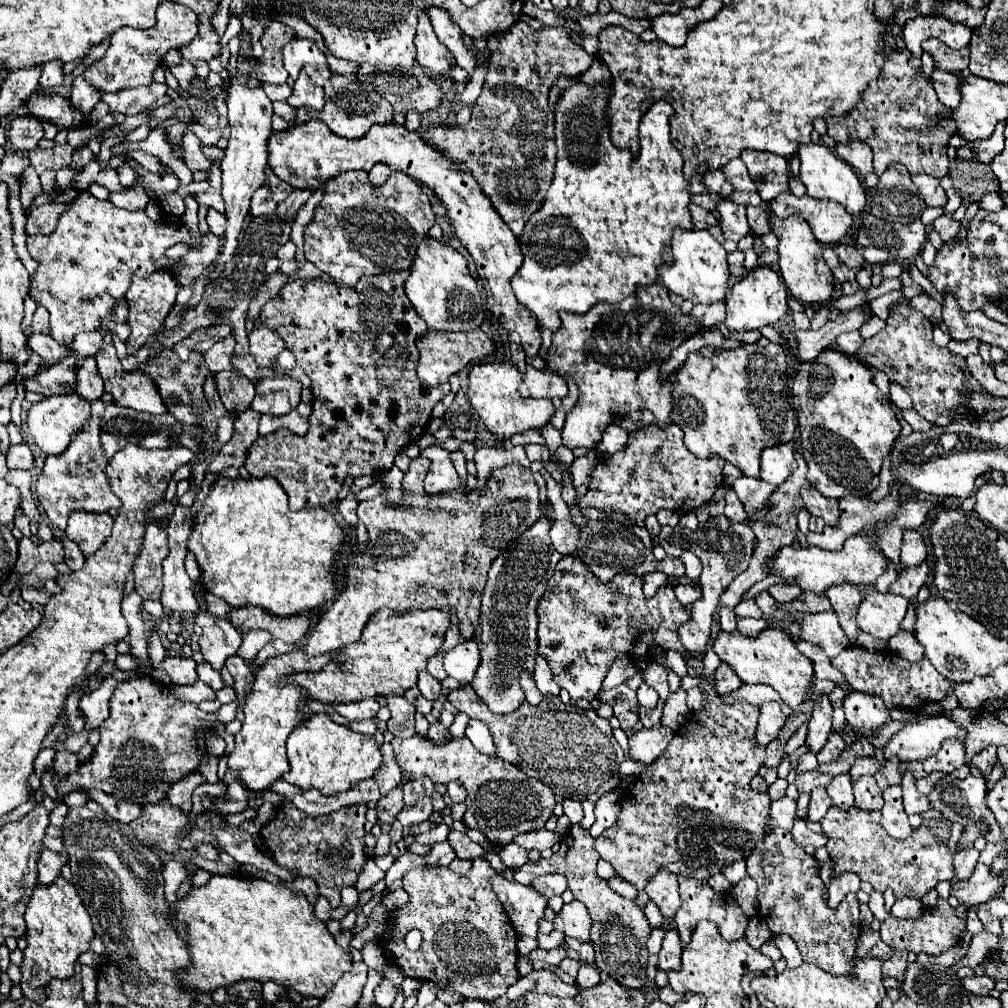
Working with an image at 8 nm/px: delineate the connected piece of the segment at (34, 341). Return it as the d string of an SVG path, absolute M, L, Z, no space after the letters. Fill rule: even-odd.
M31 333L29 347L37 353L45 363L57 363L61 357L67 355L67 349L61 347L49 333Z

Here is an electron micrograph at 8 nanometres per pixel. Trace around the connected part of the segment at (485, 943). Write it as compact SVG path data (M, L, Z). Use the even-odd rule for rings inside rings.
M483 859L473 861L473 869L467 875L457 875L447 867L413 867L403 877L403 889L409 900L403 907L391 913L383 947L391 955L391 959L399 965L399 969L407 977L415 977L421 981L433 981L439 987L453 987L467 999L495 1001L505 997L509 985L519 979L517 971L517 933L509 923L501 903L491 891L491 877L495 869ZM411 929L419 929L423 933L423 943L417 951L409 951L405 947L405 935Z

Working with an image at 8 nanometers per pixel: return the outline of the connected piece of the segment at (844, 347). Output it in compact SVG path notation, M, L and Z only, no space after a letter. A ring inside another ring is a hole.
M849 331L849 333L843 333L843 335L839 335L837 337L837 343L835 343L835 351L841 351L841 353L845 353L845 355L855 355L855 351L857 351L857 347L861 345L861 335L859 335L859 331Z

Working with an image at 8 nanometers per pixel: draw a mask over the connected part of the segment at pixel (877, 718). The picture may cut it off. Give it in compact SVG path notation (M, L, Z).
M849 693L843 701L847 723L859 737L873 737L889 719L889 709L883 699L869 693Z

